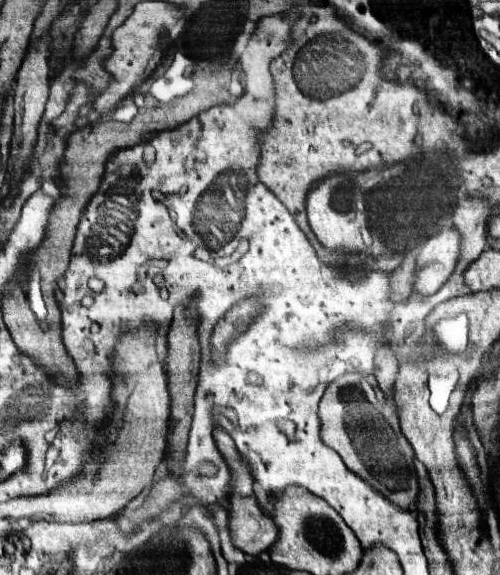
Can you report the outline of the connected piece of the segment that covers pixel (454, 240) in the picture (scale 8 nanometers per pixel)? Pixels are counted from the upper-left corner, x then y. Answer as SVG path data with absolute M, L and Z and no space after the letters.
M454 226L440 230L428 238L416 260L416 284L414 290L424 296L434 294L456 268L460 252L460 236Z

